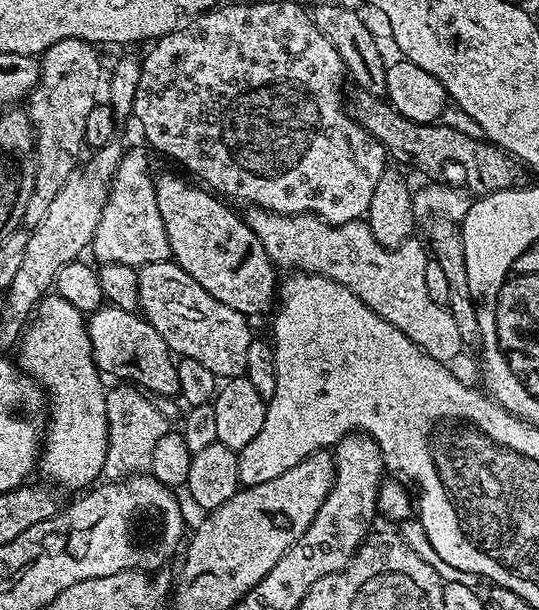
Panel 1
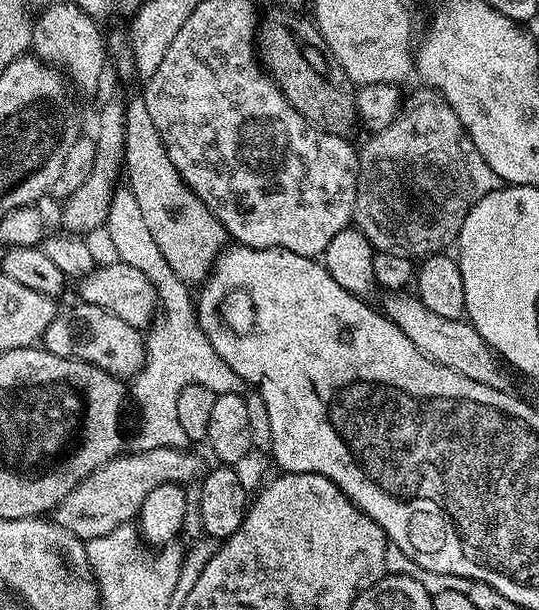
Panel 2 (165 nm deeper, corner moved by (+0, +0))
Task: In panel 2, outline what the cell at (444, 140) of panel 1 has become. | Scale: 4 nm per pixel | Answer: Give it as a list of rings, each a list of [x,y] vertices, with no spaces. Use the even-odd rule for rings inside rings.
[[[273,6],[265,16],[263,13],[259,17],[258,60],[265,73],[271,76],[302,118],[323,132],[347,137],[348,131],[358,124],[352,79],[325,55],[319,43],[311,44],[308,40],[316,43],[320,40],[320,32],[311,19],[303,20],[293,9]]]

